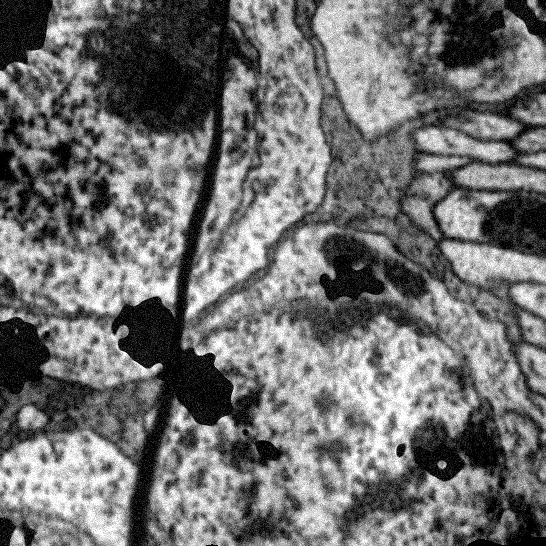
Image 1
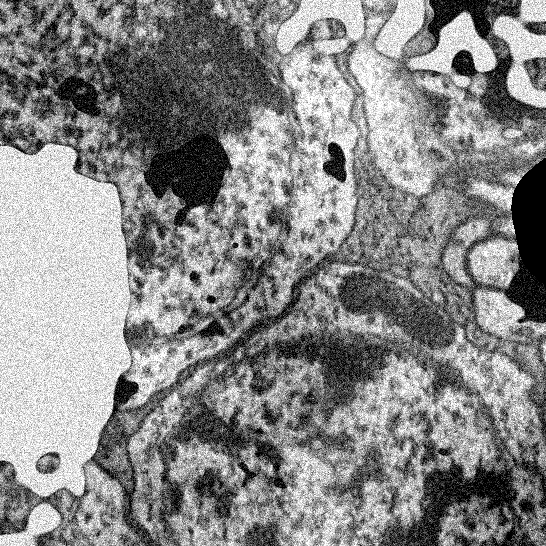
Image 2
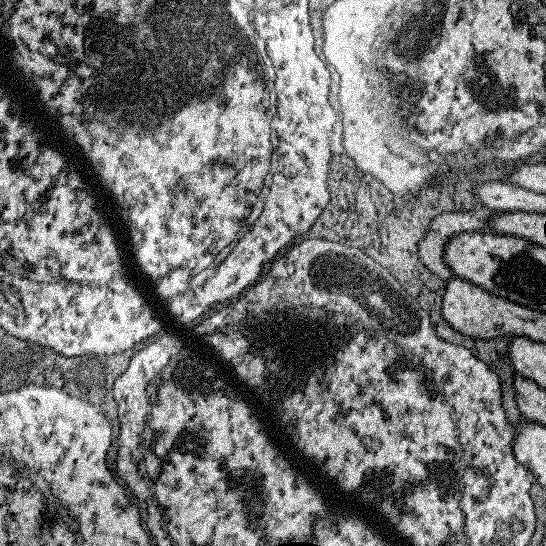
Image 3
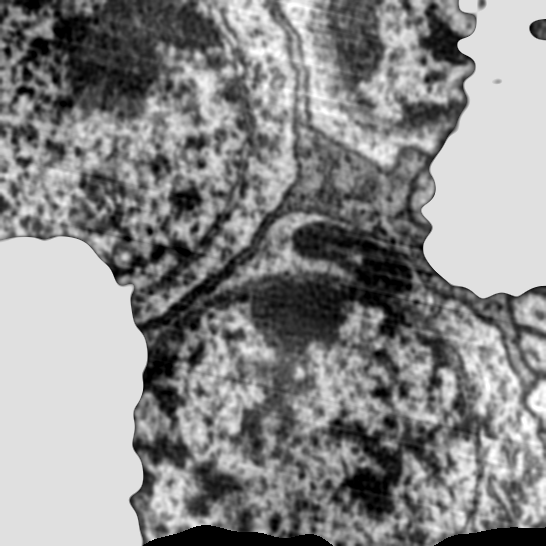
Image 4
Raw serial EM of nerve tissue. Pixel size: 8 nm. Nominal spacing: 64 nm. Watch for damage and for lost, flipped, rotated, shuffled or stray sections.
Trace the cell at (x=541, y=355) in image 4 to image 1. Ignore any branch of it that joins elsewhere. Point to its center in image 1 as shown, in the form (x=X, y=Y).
(x=536, y=332)

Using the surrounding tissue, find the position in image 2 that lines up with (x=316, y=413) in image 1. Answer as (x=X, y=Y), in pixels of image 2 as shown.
(x=331, y=452)

